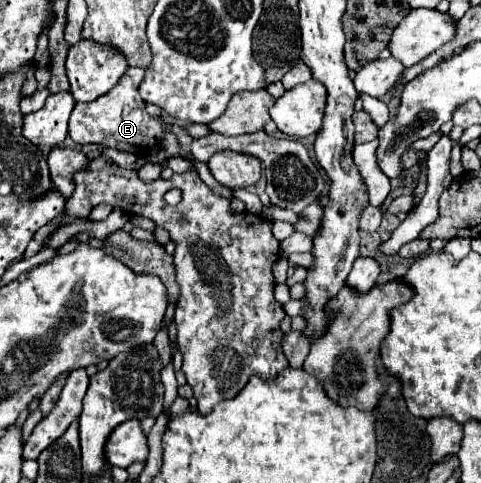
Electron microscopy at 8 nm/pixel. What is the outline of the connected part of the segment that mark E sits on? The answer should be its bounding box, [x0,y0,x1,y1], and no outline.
[68,68,192,154]

